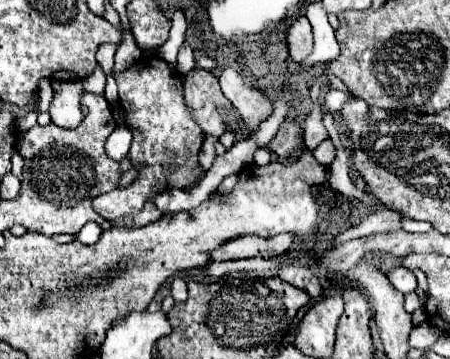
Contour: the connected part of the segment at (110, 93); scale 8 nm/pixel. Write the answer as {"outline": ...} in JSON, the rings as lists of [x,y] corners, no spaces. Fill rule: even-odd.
{"outline":[[[113,74],[107,76],[104,96],[110,104],[118,100],[118,89]]]}

